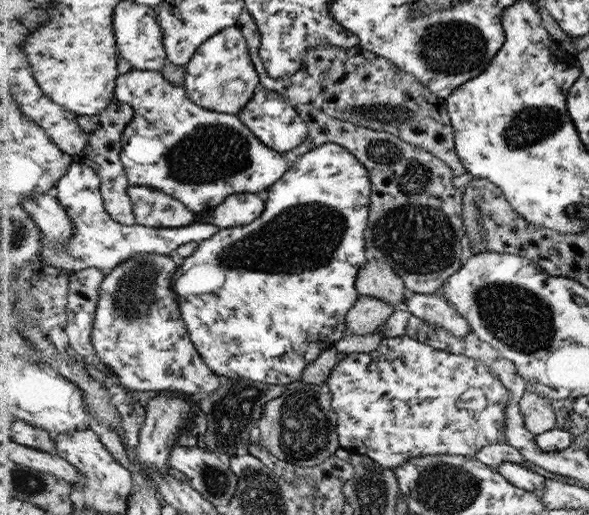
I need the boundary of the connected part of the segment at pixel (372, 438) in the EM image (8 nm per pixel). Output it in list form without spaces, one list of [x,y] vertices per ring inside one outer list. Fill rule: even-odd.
[[[399,335],[391,338],[385,337],[380,340],[377,350],[370,353],[351,353],[339,361],[332,369],[325,382],[325,388],[332,394],[331,407],[337,415],[336,432],[339,434],[340,446],[348,449],[350,453],[359,453],[369,456],[381,466],[393,469],[401,466],[409,459],[423,455],[451,455],[474,457],[489,444],[505,442],[504,428],[507,422],[507,408],[511,400],[511,394],[505,389],[503,382],[497,373],[488,367],[483,361],[475,360],[473,357],[458,355],[434,349],[432,345],[415,340],[413,337]]]

